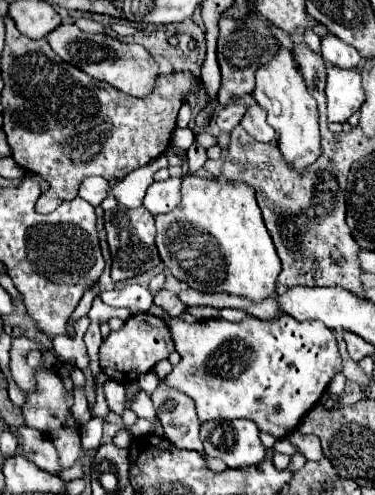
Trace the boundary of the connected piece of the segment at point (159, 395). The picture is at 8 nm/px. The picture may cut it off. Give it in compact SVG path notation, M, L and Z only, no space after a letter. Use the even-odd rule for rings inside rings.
M159 384L151 398L157 416L161 418L165 438L171 440L171 444L185 450L197 450L199 454L205 455L208 467L214 472L227 469L222 460L210 458L205 454L203 444L199 440L199 420L195 412L195 402L187 394L167 384Z

